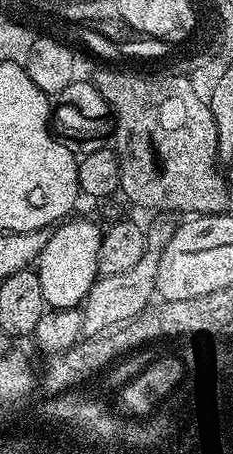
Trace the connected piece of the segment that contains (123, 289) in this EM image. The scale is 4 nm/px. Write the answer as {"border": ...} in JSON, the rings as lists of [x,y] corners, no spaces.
{"border":[[[158,215],[151,225],[148,225],[146,234],[146,250],[144,255],[128,271],[120,271],[120,275],[99,276],[94,286],[88,291],[82,310],[82,332],[85,336],[95,337],[98,333],[104,333],[108,329],[114,329],[124,322],[138,317],[155,300],[154,276],[160,271],[160,255],[172,239],[176,228],[176,221],[170,215]]]}

